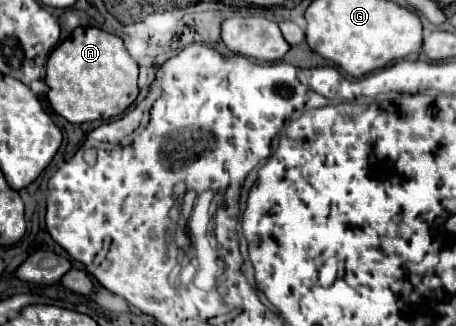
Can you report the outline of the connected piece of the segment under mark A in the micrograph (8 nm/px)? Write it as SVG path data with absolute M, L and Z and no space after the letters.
M78 27L66 41L62 41L52 55L48 57L46 67L46 83L50 87L48 101L52 109L62 115L70 123L84 123L84 121L98 121L98 119L112 119L122 115L138 97L138 63L128 55L124 43L118 35L106 33L96 27Z

